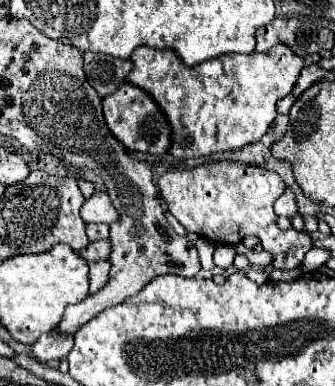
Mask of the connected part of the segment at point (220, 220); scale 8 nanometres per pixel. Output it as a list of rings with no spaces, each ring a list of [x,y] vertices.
[[[226,160],[200,164],[192,170],[168,170],[160,176],[158,188],[170,214],[186,228],[186,232],[196,232],[212,244],[230,246],[254,236],[260,240],[262,248],[272,254],[274,268],[290,270],[300,266],[304,254],[314,246],[308,232],[278,228],[278,216],[272,204],[282,196],[286,184],[278,172],[268,170],[266,166]]]

